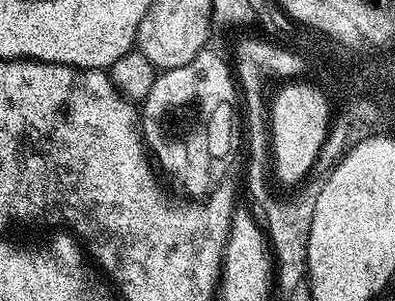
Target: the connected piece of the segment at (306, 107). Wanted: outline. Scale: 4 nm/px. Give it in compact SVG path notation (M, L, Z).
M308 80L289 81L287 84L281 85L280 88L276 99L273 97L270 102L270 158L274 163L275 177L277 174L286 185L295 187L309 177L307 174L311 170L313 172L323 142L328 137L330 129L329 95L319 85Z

